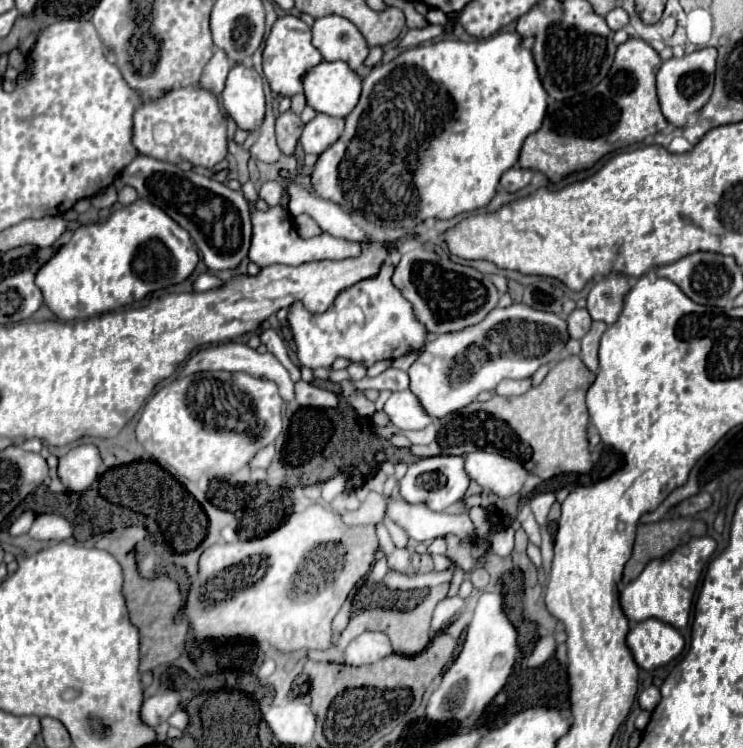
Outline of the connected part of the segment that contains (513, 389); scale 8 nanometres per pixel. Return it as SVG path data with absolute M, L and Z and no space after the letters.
M503 379L495 393L497 395L505 395L505 397L511 397L511 395L523 395L527 389L531 387L531 381L529 379L521 379L521 381L515 381L515 379Z

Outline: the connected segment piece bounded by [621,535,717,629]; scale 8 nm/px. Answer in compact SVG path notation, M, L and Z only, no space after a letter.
M705 535L705 537L695 537L687 545L677 547L667 559L651 561L635 581L631 581L621 589L621 607L627 619L645 621L649 617L655 617L677 629L685 627L689 623L689 611L699 577L715 549L717 549L715 539Z

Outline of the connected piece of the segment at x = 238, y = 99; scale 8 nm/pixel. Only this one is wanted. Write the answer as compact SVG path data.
M235 63L223 89L223 107L243 131L257 131L265 117L263 81L253 67Z

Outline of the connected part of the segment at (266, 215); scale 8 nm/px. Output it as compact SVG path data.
M283 191L281 203L267 209L267 211L259 211L255 209L251 213L251 221L253 221L253 241L251 241L251 249L249 249L249 259L255 261L259 267L267 267L273 263L281 263L281 265L301 265L307 261L319 261L319 259L345 259L345 257L355 257L361 253L361 245L355 241L345 241L345 239L337 239L329 233L321 233L317 237L311 239L301 239L297 235L295 223L289 215L289 193Z

